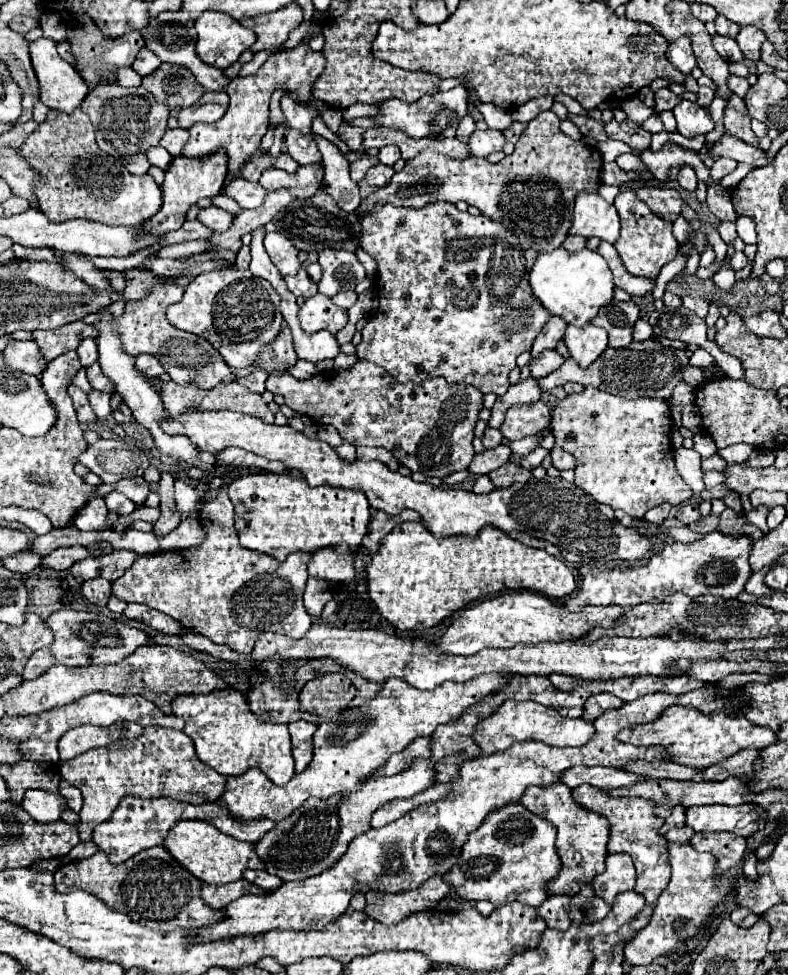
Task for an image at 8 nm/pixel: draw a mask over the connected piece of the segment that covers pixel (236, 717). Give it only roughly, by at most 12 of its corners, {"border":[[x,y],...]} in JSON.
{"border":[[234,687],[178,697],[198,759],[222,775],[296,773],[288,727]]}

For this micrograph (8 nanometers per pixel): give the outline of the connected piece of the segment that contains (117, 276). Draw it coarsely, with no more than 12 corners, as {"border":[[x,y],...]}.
{"border":[[106,269],[109,281],[114,290],[121,294],[126,281],[121,273]]}

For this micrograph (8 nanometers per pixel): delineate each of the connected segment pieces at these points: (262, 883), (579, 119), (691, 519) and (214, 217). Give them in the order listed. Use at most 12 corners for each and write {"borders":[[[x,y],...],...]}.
{"borders":[[[244,871],[244,879],[266,889],[276,891],[282,879],[268,871]],[[572,115],[568,119],[584,137],[606,141],[604,125],[592,117]],[[698,501],[682,505],[676,519],[684,525],[696,523],[700,519]],[[208,207],[198,213],[198,221],[216,233],[230,227],[230,213]]]}

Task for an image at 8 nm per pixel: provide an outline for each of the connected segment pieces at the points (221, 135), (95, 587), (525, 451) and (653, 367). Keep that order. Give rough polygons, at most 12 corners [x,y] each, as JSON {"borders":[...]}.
{"borders":[[[308,43],[278,51],[228,85],[216,123],[194,123],[182,157],[220,149],[236,175],[268,129],[276,87],[308,101],[326,57]],[[90,579],[82,593],[90,603],[104,607],[110,597],[110,581]],[[544,431],[502,444],[512,449],[510,463],[520,465],[540,445]],[[658,339],[566,359],[538,383],[576,381],[626,399],[670,399],[688,355]]]}

